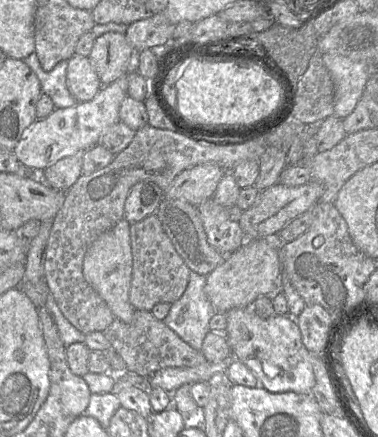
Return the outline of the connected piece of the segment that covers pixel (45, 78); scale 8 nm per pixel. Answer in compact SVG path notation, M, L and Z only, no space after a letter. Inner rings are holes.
M36 52L22 59L37 75L42 93L47 94L53 101L55 108L67 108L78 104L70 94L66 84L68 60L60 61L52 70L45 71Z

